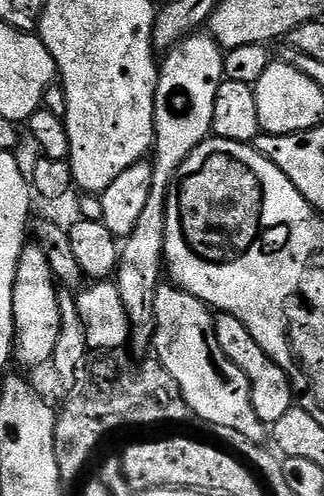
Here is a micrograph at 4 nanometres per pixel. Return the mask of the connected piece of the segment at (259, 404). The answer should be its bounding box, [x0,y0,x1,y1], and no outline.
[214,313,296,427]

